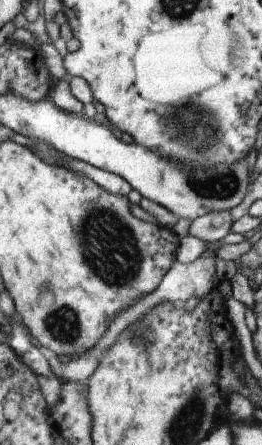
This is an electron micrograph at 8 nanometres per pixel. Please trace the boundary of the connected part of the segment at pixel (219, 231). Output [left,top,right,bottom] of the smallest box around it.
[187,211,232,243]

